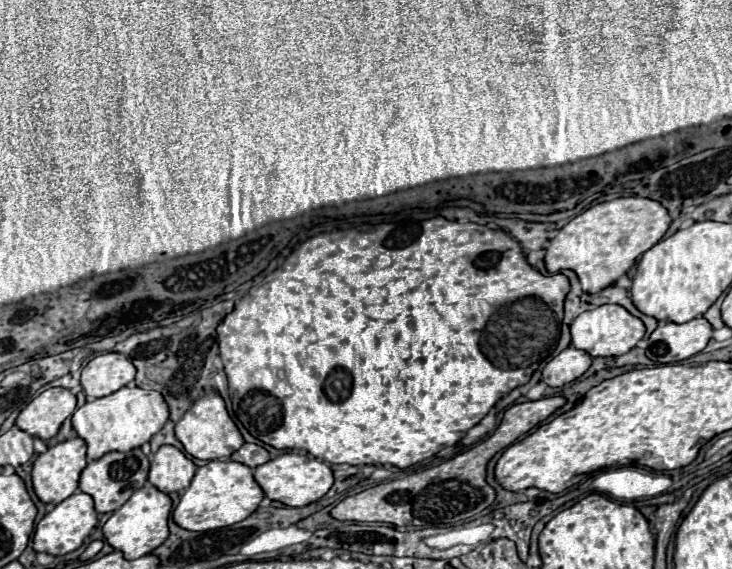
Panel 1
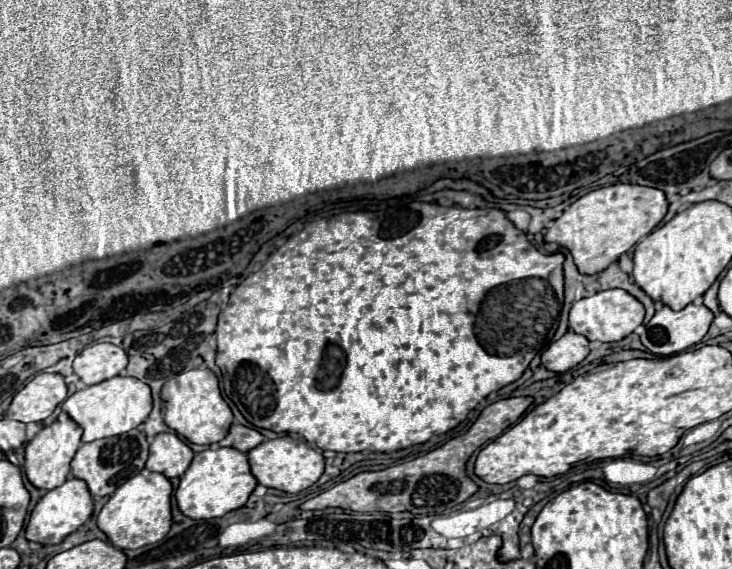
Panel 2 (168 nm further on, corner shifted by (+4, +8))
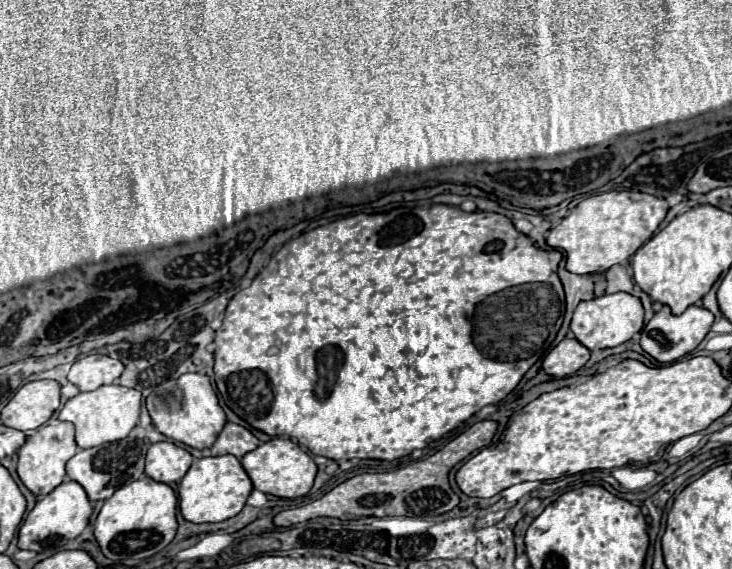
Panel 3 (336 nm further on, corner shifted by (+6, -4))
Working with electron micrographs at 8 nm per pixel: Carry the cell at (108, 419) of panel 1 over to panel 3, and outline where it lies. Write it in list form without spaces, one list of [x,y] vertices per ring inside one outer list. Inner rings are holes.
[[[110,384],[104,388],[98,388],[94,392],[80,392],[78,396],[70,398],[64,408],[60,410],[58,418],[68,420],[76,426],[76,444],[80,448],[92,448],[102,446],[110,442],[124,440],[130,430],[140,420],[140,392],[132,388],[124,388],[118,384]]]

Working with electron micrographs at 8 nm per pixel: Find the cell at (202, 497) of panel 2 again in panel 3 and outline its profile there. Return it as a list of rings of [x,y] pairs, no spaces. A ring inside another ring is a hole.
[[[232,454],[226,456],[210,456],[194,460],[182,482],[178,484],[178,496],[180,496],[180,512],[188,522],[202,524],[202,522],[224,522],[232,516],[236,516],[250,492],[254,490],[252,480],[248,478],[246,470],[242,468],[240,460]]]

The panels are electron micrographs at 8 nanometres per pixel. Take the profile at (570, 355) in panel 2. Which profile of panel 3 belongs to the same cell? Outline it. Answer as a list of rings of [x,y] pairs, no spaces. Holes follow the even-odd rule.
[[[564,338],[542,362],[542,368],[552,378],[564,378],[578,372],[590,358],[590,350],[576,338]]]

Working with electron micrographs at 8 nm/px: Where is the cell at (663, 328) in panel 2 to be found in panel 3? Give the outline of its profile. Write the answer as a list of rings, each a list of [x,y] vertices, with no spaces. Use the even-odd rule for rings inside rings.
[[[662,306],[654,318],[642,328],[642,338],[640,338],[640,346],[644,352],[648,352],[656,362],[660,364],[672,364],[680,358],[684,358],[686,354],[690,354],[710,332],[710,326],[714,322],[712,312],[708,312],[706,308],[700,306],[690,306],[684,314],[674,316],[670,314],[668,306]]]

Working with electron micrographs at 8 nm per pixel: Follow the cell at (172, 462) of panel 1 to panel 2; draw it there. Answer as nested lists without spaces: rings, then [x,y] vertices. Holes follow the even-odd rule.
[[[164,432],[156,434],[154,442],[150,444],[150,456],[146,468],[152,472],[160,472],[166,478],[178,478],[186,472],[192,458],[194,452],[186,442],[182,442],[172,432]]]

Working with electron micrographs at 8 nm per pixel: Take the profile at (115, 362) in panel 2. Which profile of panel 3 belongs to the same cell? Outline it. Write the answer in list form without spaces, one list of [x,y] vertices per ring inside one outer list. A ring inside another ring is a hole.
[[[88,354],[72,364],[68,372],[68,380],[76,384],[80,392],[90,392],[104,384],[114,384],[120,378],[122,370],[124,364],[120,360],[102,354]]]

